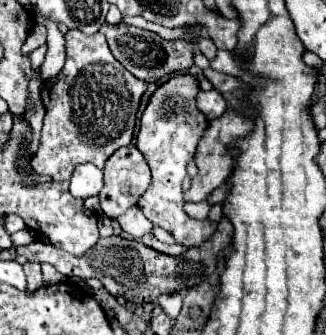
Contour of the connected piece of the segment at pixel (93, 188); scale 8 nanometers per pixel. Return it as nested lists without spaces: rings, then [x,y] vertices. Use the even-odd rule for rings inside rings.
[[[78,164],[70,178],[70,192],[76,198],[96,196],[104,186],[104,176],[98,166],[92,164]]]

